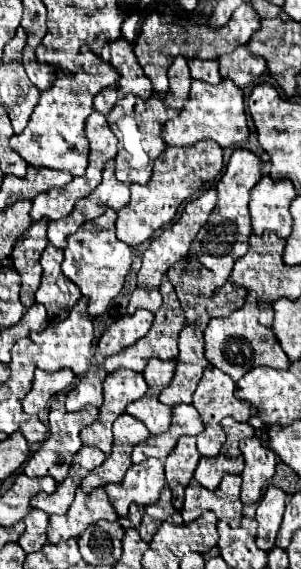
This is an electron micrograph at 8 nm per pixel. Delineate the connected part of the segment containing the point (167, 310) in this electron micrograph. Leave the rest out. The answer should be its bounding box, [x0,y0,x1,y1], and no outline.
[104,277,186,373]

